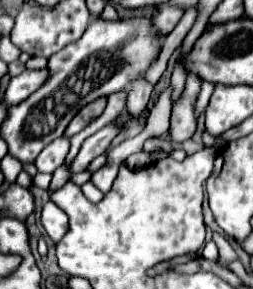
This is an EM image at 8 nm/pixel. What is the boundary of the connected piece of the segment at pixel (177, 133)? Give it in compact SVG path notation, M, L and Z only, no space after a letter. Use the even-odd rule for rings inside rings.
M188 74L184 92L172 106L170 130L168 130L172 142L184 142L194 136L198 126L198 118L194 118L194 98L198 98L200 86L202 78L198 78L198 74Z

